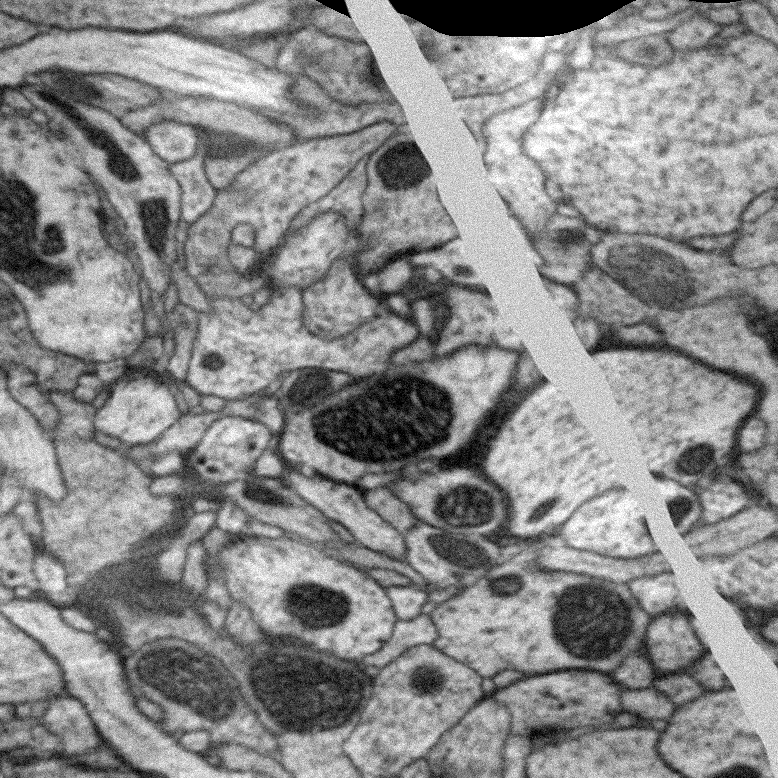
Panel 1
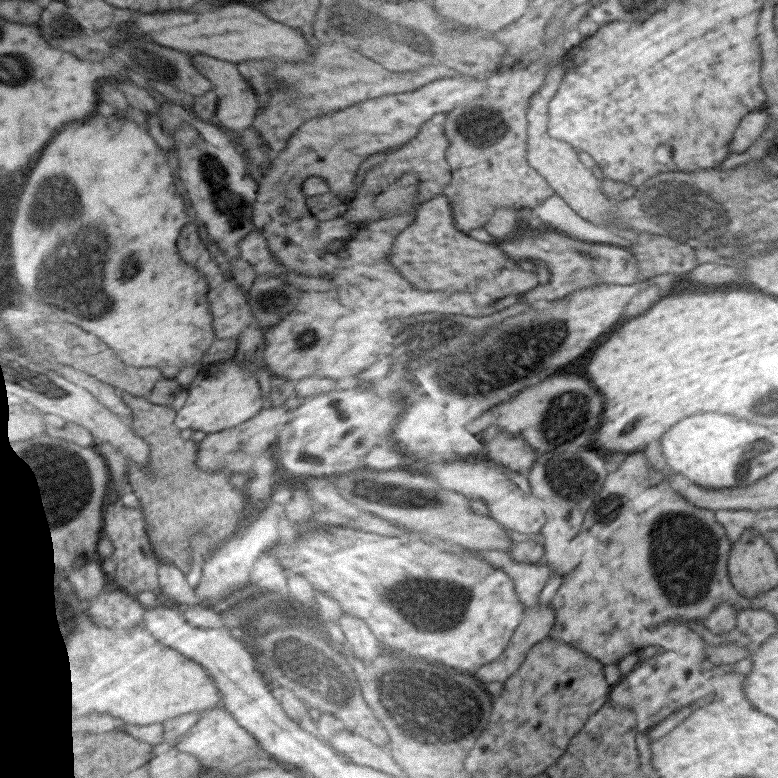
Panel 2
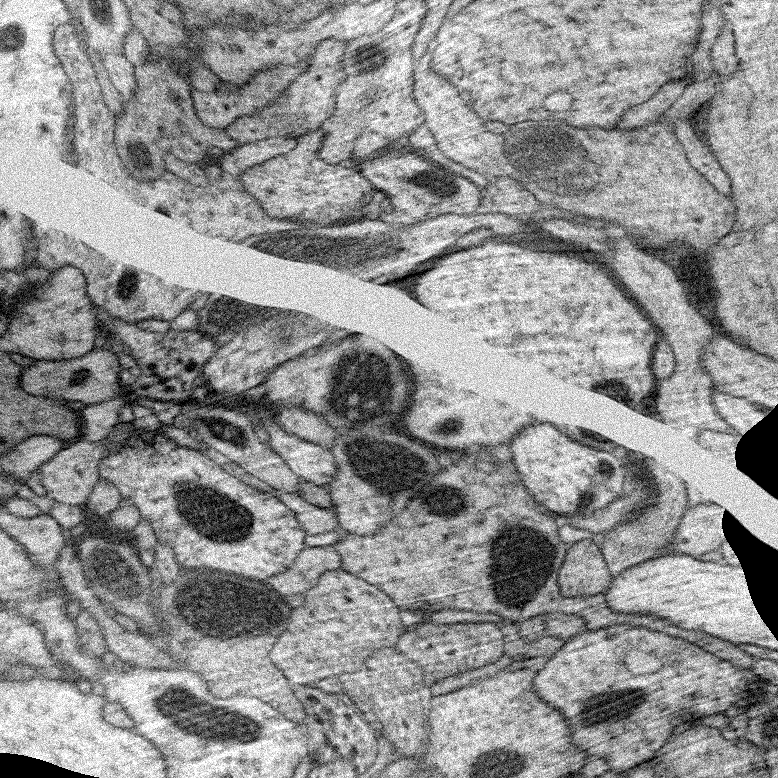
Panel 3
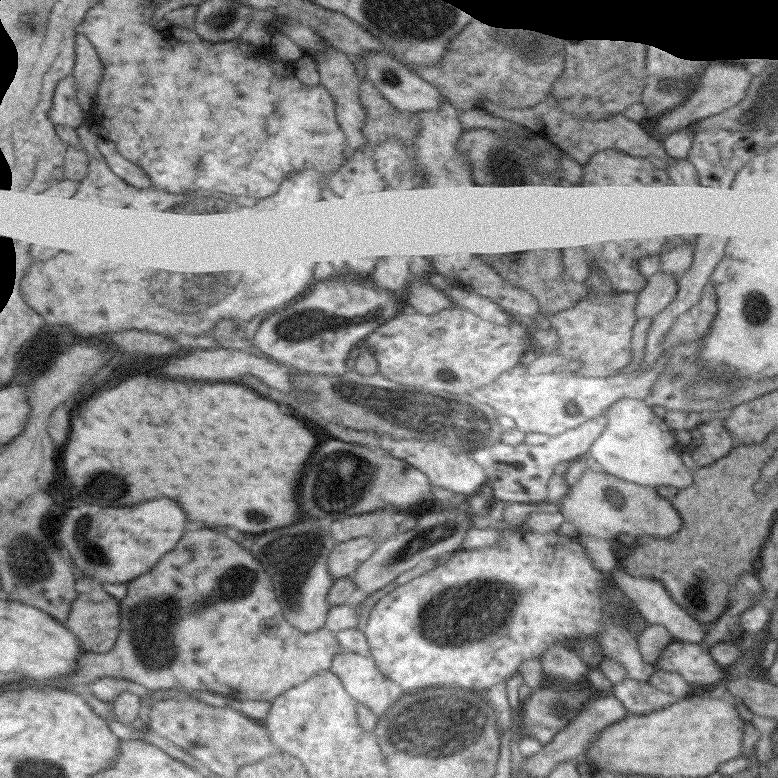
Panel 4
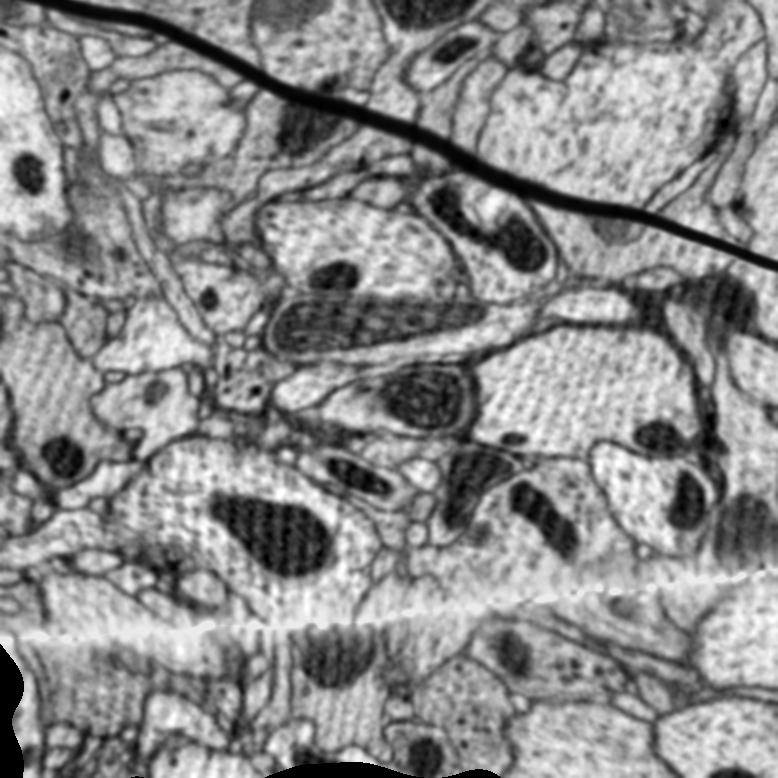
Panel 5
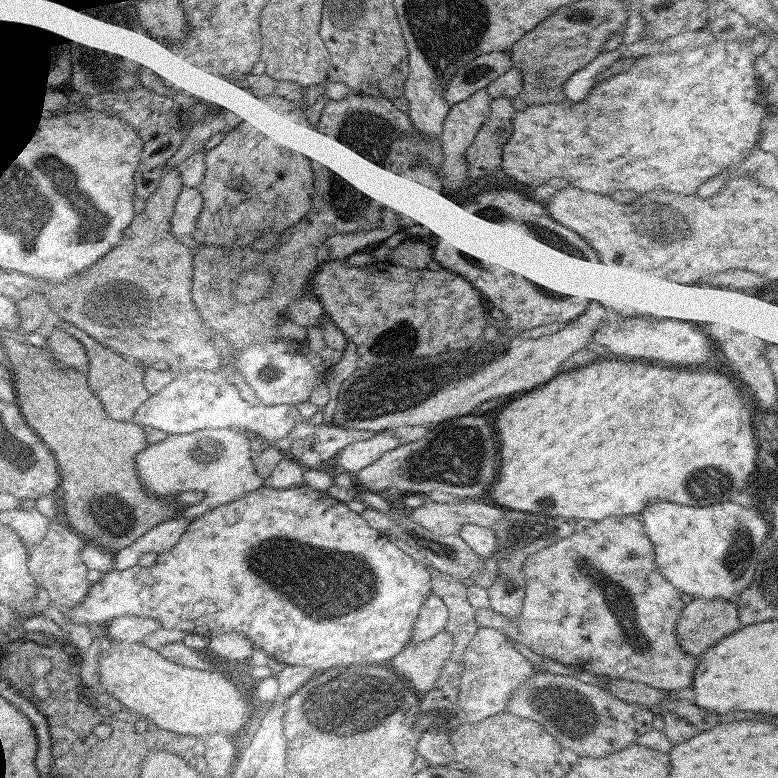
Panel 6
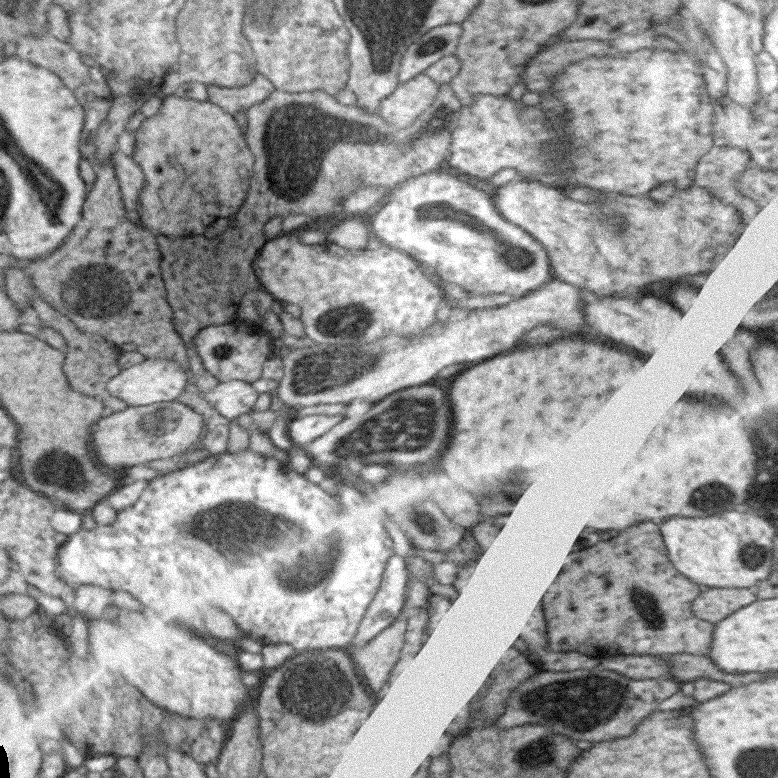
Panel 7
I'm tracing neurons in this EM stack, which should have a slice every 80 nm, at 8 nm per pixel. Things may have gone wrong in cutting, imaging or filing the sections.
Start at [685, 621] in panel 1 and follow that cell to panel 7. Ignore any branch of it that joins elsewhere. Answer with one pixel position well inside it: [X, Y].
[718, 603]

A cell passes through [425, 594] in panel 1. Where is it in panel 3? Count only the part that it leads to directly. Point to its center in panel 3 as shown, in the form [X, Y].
[316, 520]

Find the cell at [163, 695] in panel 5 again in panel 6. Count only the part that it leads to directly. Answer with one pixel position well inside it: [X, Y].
[160, 769]

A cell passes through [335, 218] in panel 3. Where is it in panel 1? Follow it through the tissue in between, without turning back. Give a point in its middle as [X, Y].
[335, 306]

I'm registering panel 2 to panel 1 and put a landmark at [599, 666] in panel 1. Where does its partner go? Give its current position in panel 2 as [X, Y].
[690, 609]

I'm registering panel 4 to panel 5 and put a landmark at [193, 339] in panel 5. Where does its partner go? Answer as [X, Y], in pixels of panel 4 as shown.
[582, 445]

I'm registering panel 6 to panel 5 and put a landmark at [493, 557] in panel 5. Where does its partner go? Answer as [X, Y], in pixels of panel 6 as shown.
[556, 619]

